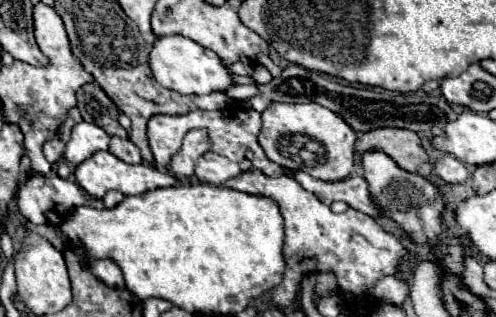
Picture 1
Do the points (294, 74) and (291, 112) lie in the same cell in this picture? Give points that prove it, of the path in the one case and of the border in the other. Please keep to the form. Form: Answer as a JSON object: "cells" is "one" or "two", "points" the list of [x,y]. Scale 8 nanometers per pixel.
{"cells":"two","points":[[262,114],[274,102],[320,103],[323,107],[327,107],[327,109],[341,115],[356,131],[356,134],[359,135]]}

